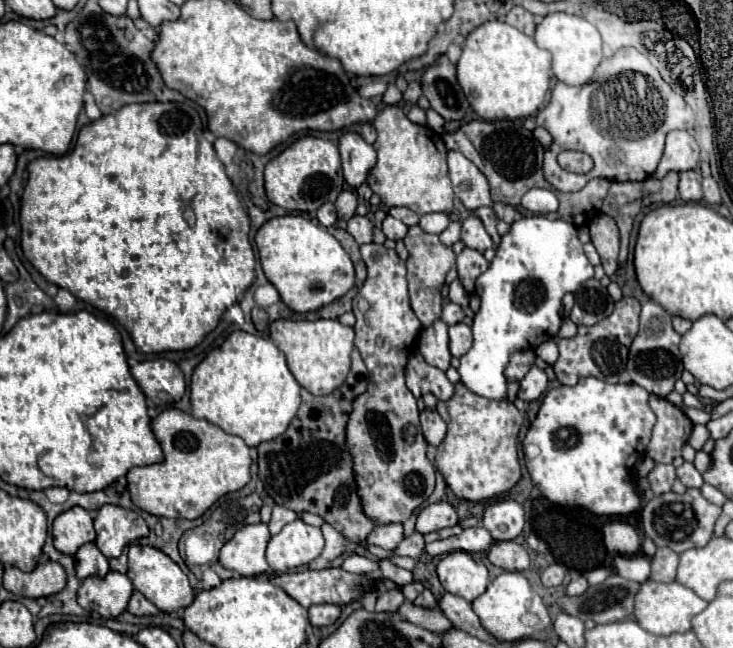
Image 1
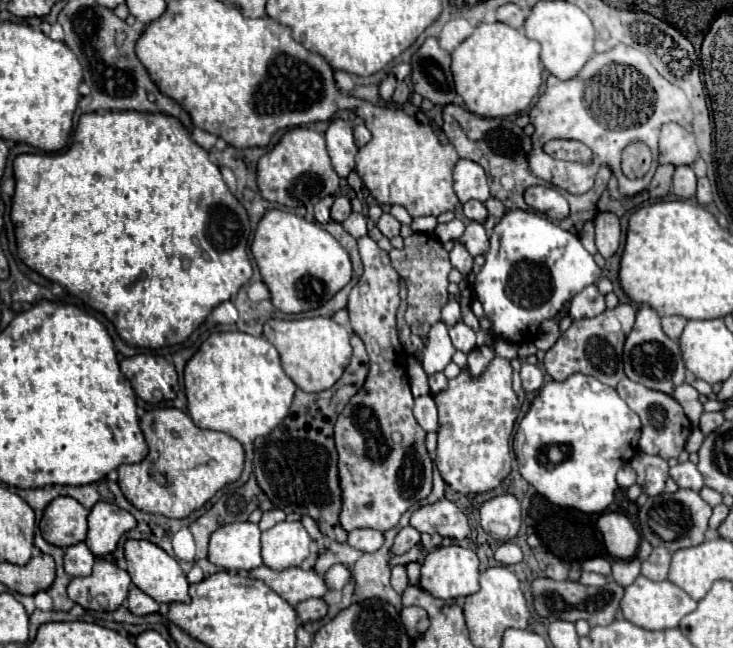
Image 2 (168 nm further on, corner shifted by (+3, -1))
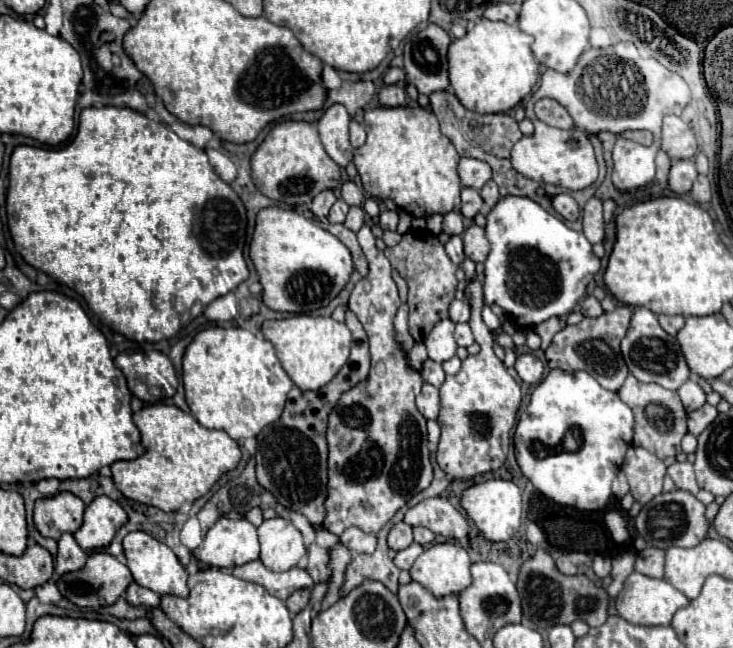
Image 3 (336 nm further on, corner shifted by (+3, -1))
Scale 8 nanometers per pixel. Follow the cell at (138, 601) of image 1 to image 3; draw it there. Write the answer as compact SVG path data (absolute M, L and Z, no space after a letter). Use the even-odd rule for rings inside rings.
M132 582L126 590L126 602L132 604L132 606L146 606L146 608L156 608L160 606L160 594L148 590L148 588L142 588L140 584Z

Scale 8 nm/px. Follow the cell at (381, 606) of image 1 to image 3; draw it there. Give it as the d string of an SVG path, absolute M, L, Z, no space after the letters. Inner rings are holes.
M414 542L412 546L408 546L408 550L400 550L400 552L396 554L394 564L396 564L400 570L410 570L412 564L414 564L414 560L416 560L422 552L424 552L424 546L420 546L420 544Z

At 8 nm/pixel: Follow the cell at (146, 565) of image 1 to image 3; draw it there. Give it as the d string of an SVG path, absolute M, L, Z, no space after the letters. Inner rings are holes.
M130 532L124 536L122 546L124 546L124 556L126 556L126 566L130 568L134 580L140 586L144 586L160 596L164 596L164 594L174 594L174 596L182 596L182 598L188 596L188 586L186 586L188 574L186 574L184 566L178 562L176 554L164 542L152 538L150 534L144 534L144 532Z

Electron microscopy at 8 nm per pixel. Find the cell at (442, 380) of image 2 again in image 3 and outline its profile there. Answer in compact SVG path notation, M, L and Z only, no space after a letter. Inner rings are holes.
M426 360L426 362L424 362L424 370L422 370L424 382L440 388L442 382L444 382L444 376L446 376L446 374L444 374L444 370L442 370L442 366L440 366L438 362L432 362L432 360Z

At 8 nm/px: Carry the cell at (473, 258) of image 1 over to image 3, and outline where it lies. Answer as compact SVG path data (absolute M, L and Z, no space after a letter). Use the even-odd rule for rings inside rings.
M452 236L444 248L446 248L446 254L450 256L450 260L452 260L454 264L462 264L462 262L464 262L466 254L464 254L462 238L460 238L460 236Z

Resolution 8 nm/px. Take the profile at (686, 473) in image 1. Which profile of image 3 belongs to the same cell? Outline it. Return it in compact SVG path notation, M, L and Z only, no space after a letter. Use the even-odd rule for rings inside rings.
M672 464L672 466L668 466L668 476L674 480L676 488L688 490L690 494L698 494L700 486L696 482L692 464Z

